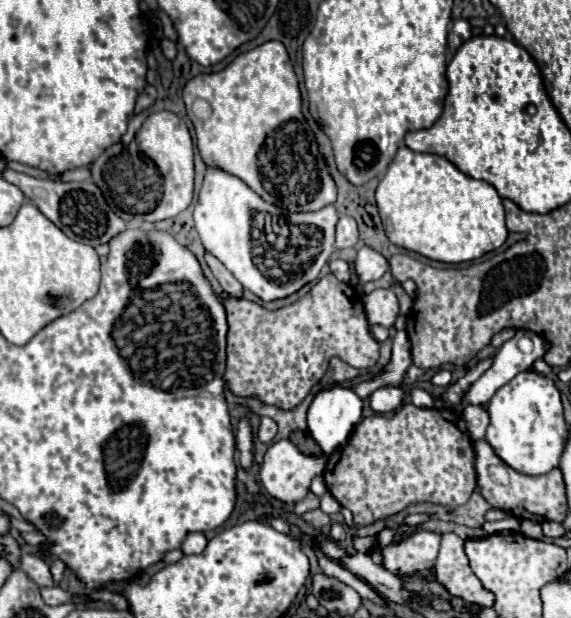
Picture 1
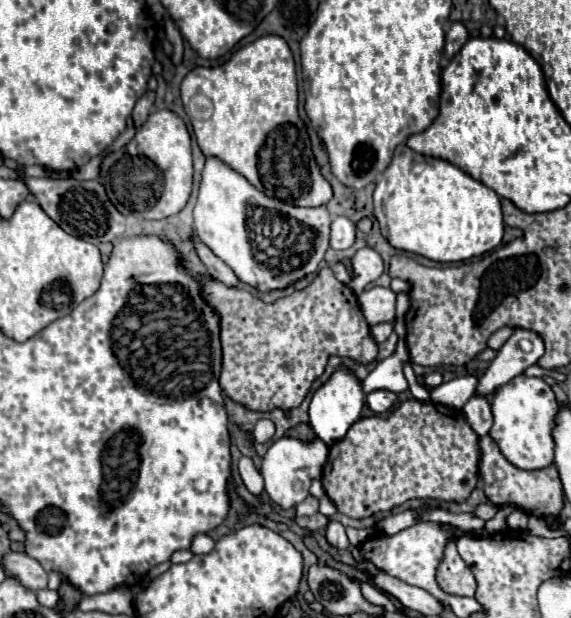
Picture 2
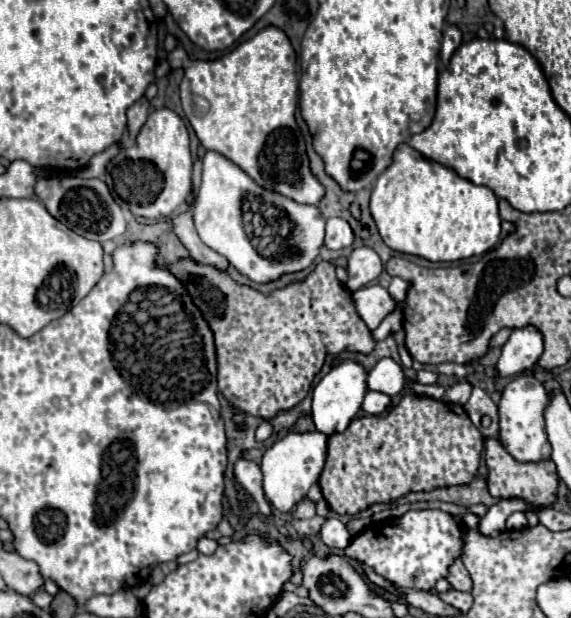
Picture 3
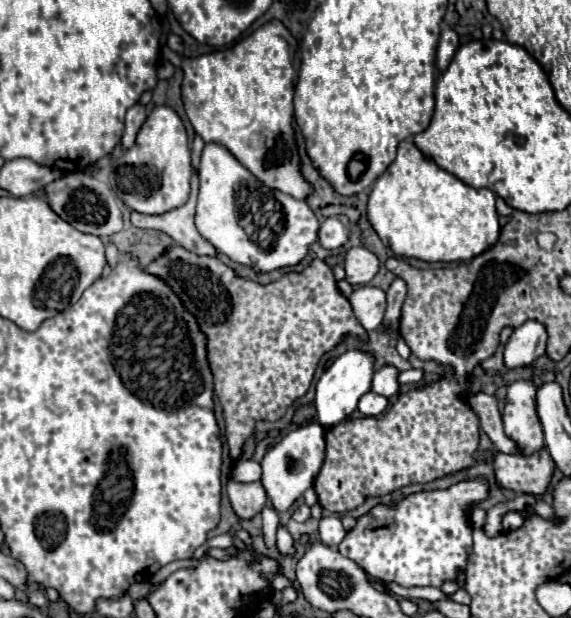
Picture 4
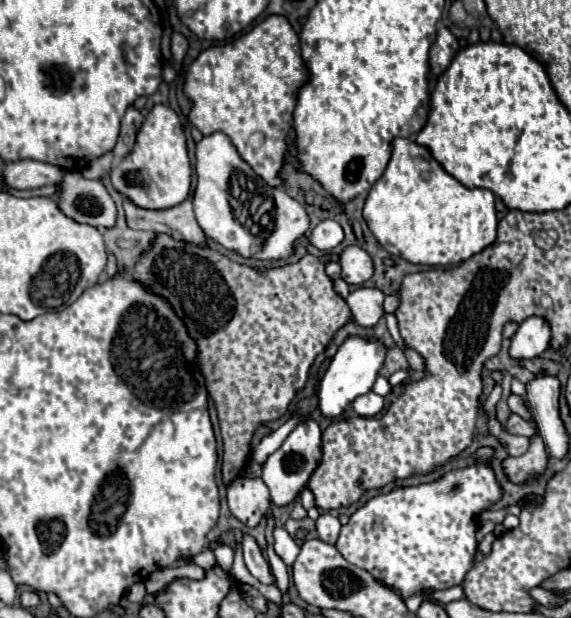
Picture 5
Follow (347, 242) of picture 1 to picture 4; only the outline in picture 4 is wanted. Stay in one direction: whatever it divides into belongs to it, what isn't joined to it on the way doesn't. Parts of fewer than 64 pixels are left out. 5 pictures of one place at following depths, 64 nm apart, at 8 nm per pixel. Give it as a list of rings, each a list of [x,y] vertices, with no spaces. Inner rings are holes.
[[[326,218],[318,230],[318,244],[326,250],[336,250],[348,240],[348,230],[338,218]]]

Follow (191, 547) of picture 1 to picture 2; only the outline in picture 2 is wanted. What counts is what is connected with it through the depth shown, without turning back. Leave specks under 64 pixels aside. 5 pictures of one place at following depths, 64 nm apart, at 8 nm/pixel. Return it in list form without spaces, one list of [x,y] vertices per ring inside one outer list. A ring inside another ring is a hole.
[[[198,534],[194,540],[192,540],[192,552],[194,554],[206,554],[206,552],[210,552],[212,550],[212,546],[214,546],[214,540],[210,538],[210,536],[206,536],[206,534]]]

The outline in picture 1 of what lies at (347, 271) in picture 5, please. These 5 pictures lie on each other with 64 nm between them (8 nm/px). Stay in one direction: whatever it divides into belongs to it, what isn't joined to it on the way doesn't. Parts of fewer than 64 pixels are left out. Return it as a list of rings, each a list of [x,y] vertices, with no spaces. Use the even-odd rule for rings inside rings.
[[[364,246],[358,250],[358,256],[354,260],[354,270],[356,270],[360,282],[364,284],[370,280],[378,280],[388,270],[388,262],[380,252]]]

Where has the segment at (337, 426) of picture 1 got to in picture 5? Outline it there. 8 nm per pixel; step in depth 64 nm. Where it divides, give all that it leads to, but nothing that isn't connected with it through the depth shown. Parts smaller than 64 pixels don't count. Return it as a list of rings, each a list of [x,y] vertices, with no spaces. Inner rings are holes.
[[[348,336],[338,352],[334,354],[322,382],[320,382],[320,410],[326,418],[338,418],[358,396],[368,394],[380,374],[380,368],[384,364],[388,348],[374,336],[362,338],[362,336]]]

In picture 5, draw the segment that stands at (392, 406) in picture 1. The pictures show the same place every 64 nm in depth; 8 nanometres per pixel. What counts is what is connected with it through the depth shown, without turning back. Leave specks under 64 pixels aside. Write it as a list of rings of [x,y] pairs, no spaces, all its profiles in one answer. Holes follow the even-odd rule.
[[[368,392],[352,402],[352,410],[358,416],[376,416],[382,408],[384,408],[384,398],[374,392]]]

